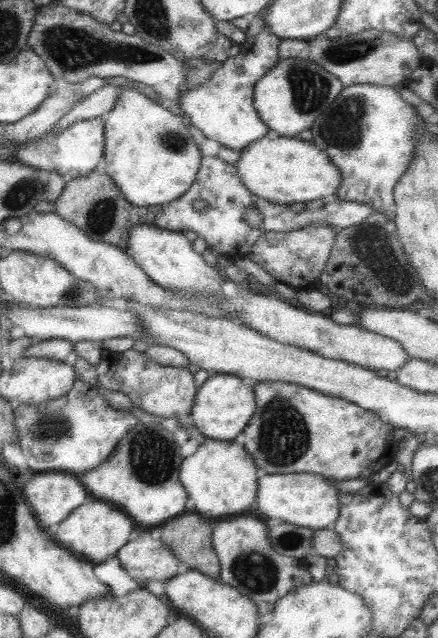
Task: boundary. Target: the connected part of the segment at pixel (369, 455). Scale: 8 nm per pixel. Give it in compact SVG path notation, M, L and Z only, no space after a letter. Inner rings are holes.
M280 382L256 383L256 385L252 386L252 390L254 390L254 400L256 400L256 411L254 411L254 416L243 431L246 437L244 448L246 452L252 455L261 474L312 472L324 476L334 483L340 480L354 480L354 478L367 478L370 480L371 476L381 468L384 468L384 466L387 466L394 459L396 452L398 452L398 442L394 438L395 429L386 424L376 413L359 408L356 404L349 401L330 397L311 388L304 388L301 385Z

